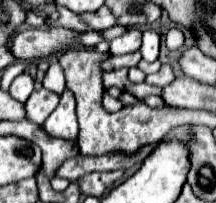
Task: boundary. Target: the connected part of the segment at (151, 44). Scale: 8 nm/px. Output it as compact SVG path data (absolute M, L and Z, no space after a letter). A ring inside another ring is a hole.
M155 30L143 32L143 46L139 50L143 54L143 60L155 62L159 58L159 34Z

